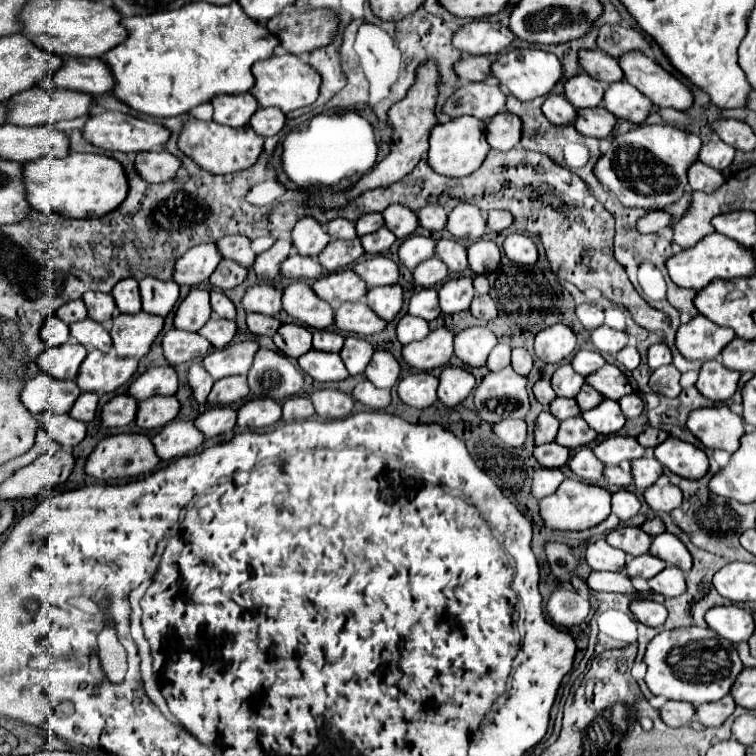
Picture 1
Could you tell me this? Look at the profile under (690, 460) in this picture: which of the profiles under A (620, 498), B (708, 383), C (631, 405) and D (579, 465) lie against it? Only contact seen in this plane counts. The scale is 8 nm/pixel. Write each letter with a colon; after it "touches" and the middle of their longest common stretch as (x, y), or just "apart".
A: apart
B: apart
C: apart
D: apart

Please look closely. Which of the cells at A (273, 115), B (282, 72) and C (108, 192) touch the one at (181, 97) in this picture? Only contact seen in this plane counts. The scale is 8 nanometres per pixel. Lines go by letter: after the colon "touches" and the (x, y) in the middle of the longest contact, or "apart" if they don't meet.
A: apart
B: touches (252, 66)
C: apart

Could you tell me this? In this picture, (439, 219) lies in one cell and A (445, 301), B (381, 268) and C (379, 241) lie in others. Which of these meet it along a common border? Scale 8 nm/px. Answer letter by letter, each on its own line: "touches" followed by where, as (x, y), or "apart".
A: apart
B: apart
C: apart

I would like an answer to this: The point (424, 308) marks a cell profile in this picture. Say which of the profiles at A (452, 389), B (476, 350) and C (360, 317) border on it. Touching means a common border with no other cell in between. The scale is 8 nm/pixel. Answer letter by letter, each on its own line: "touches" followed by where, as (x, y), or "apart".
A: apart
B: apart
C: apart

